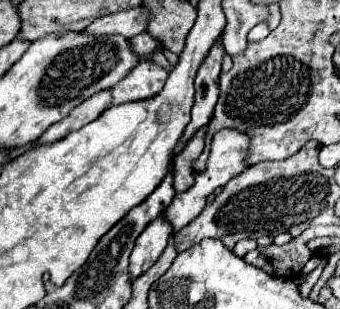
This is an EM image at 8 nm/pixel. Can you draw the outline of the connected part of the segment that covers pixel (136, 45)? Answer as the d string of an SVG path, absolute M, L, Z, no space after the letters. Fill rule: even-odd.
M147 31L131 37L129 43L131 43L131 51L135 53L135 57L137 57L139 61L151 59L151 55L155 53L155 49L161 49L161 47L163 47L163 45L159 43L159 39L155 39L155 37L153 37L151 33L147 33Z

